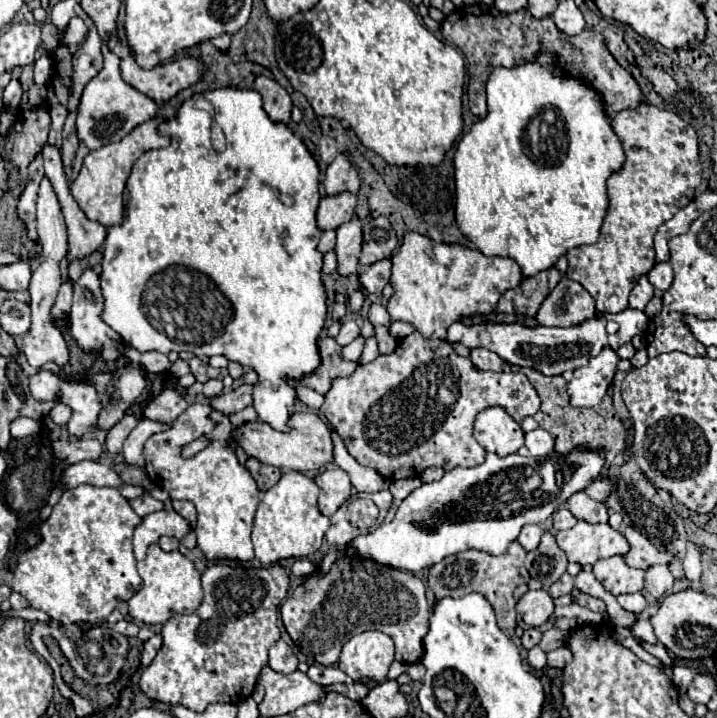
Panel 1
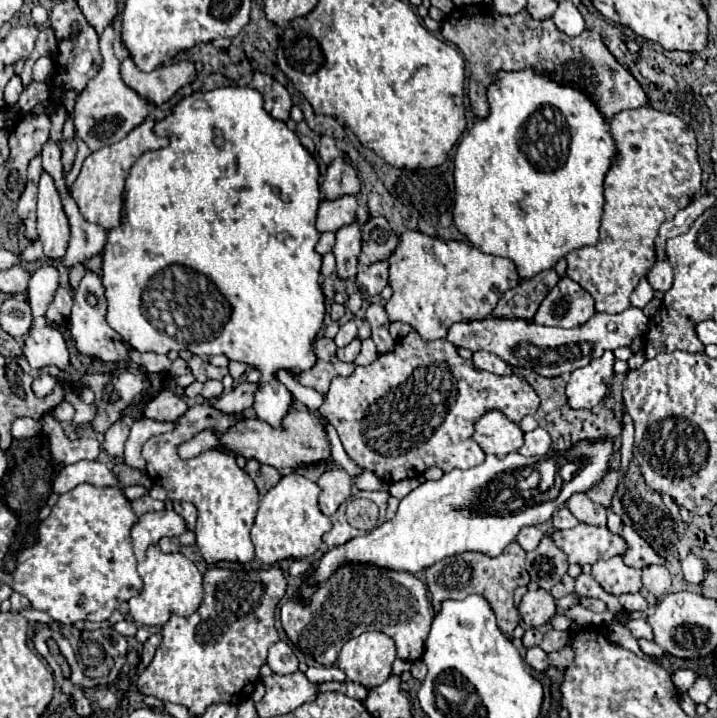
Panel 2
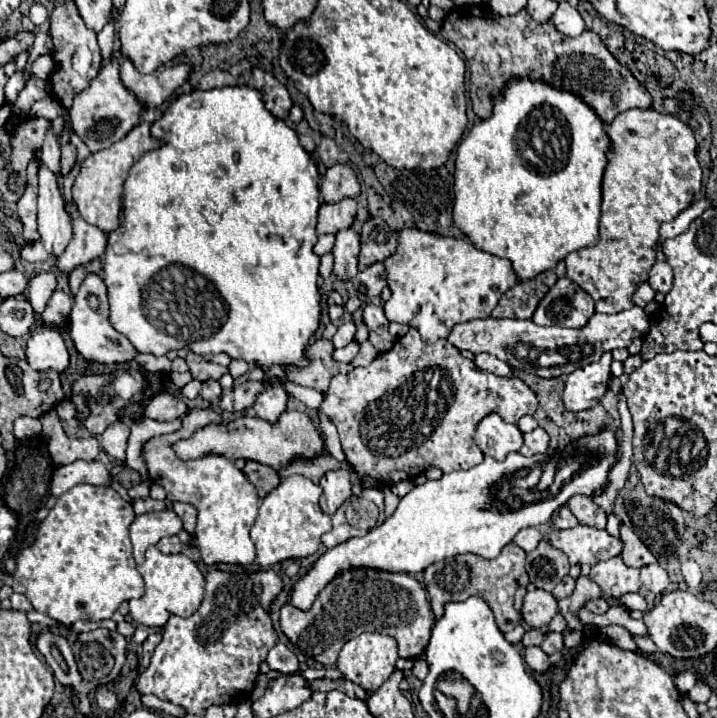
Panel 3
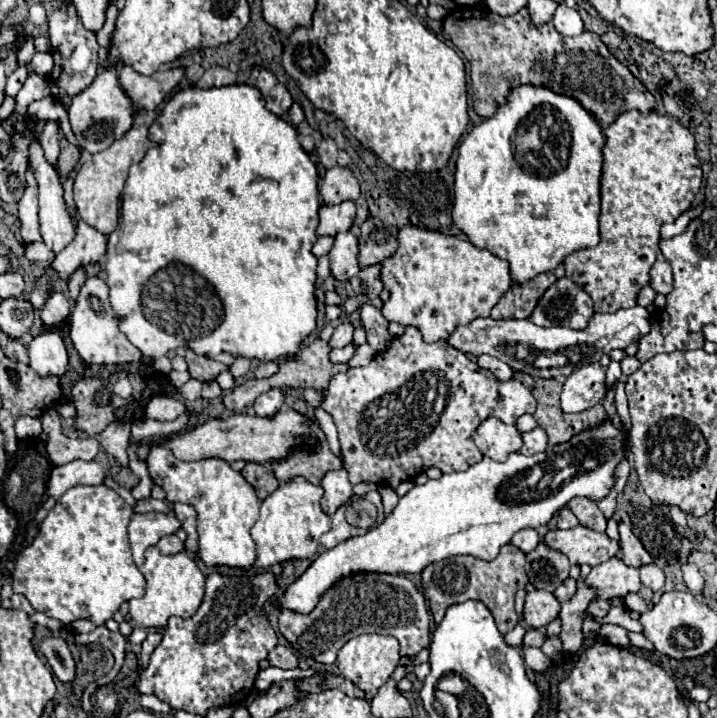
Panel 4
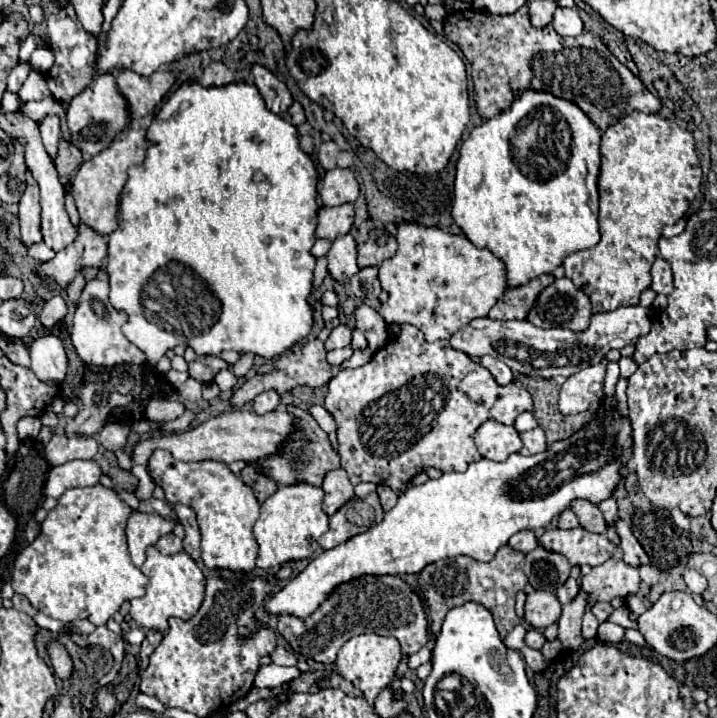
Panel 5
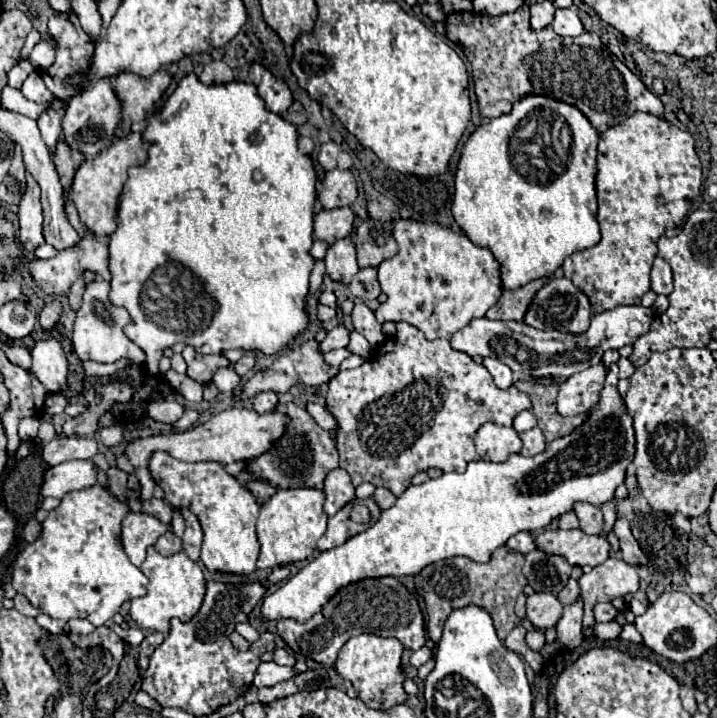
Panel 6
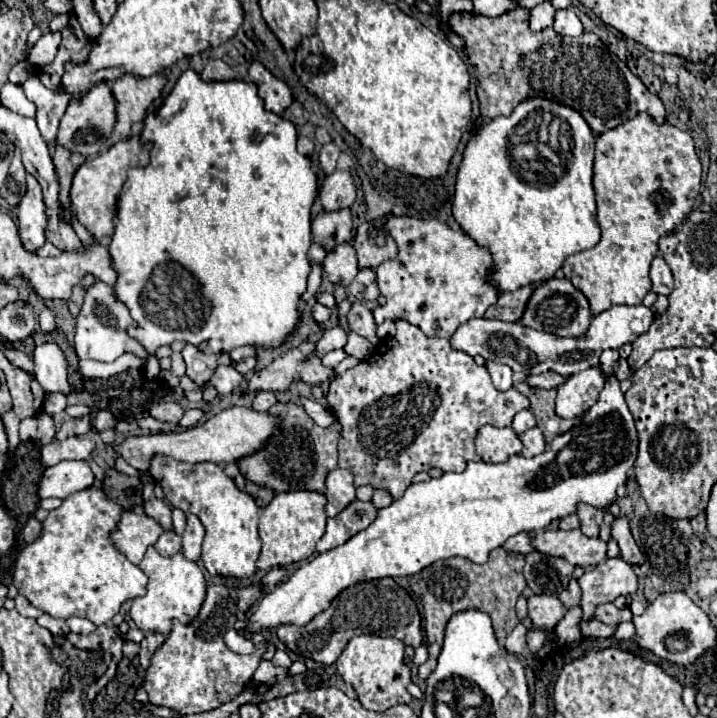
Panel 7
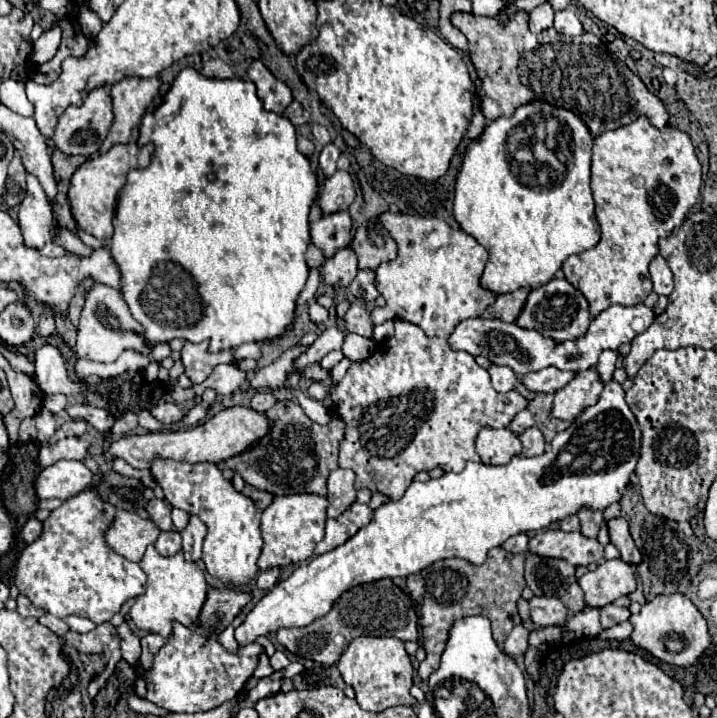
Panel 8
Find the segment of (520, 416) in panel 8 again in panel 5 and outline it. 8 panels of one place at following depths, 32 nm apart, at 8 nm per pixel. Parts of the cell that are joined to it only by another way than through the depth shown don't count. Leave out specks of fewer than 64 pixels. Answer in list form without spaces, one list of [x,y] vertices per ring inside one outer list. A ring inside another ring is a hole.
[[[530,412],[520,414],[520,416],[516,418],[516,422],[514,422],[514,428],[516,428],[518,432],[526,432],[526,430],[532,430],[532,428],[536,428],[536,426],[538,426],[538,422],[536,422],[536,418],[534,418]]]

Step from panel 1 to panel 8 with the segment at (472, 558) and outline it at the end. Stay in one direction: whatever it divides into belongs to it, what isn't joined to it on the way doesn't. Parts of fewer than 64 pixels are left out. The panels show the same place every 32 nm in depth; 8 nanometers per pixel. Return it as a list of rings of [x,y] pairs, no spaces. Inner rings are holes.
[[[492,548],[492,552],[488,552],[488,560],[482,566],[470,564],[462,558],[446,558],[408,576],[406,588],[412,600],[420,606],[422,642],[426,648],[426,660],[420,662],[418,676],[426,682],[428,676],[438,668],[440,654],[448,638],[448,628],[452,626],[452,620],[456,620],[456,616],[468,616],[472,612],[488,616],[492,622],[494,640],[502,648],[506,636],[516,624],[520,624],[516,602],[522,596],[524,586],[524,554],[512,554],[504,548]]]

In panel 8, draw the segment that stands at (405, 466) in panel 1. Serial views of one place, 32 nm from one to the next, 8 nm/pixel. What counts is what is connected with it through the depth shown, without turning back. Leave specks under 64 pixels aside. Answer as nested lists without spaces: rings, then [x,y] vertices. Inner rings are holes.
[[[394,320],[394,324],[396,324],[396,334],[392,338],[384,340],[384,342],[378,342],[374,354],[368,360],[354,362],[348,368],[348,372],[344,374],[344,378],[340,382],[336,382],[336,384],[330,386],[330,394],[328,396],[330,396],[334,412],[346,424],[346,428],[344,428],[344,440],[340,442],[340,460],[338,460],[338,466],[340,468],[350,468],[356,474],[356,484],[354,484],[356,488],[370,488],[372,492],[378,490],[378,492],[384,492],[390,500],[400,500],[402,494],[406,492],[406,488],[410,486],[410,482],[414,480],[414,476],[418,472],[422,472],[422,470],[428,472],[432,468],[442,468],[444,472],[462,472],[464,466],[466,466],[466,462],[470,462],[470,460],[478,462],[480,456],[474,452],[474,440],[476,440],[478,428],[482,428],[482,426],[506,428],[512,422],[512,418],[520,410],[524,410],[528,406],[528,400],[522,394],[518,394],[516,390],[512,390],[508,394],[496,392],[492,388],[492,384],[490,384],[490,374],[482,366],[476,364],[474,356],[470,356],[468,352],[450,350],[450,344],[448,344],[446,338],[428,338],[416,324],[410,324],[406,320]]]

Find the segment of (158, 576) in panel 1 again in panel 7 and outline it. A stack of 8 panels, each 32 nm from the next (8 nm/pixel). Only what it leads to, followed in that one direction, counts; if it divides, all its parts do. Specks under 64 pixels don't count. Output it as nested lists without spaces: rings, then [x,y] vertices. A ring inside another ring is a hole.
[[[152,546],[148,548],[144,560],[140,562],[140,570],[148,576],[148,586],[146,586],[148,592],[140,598],[134,598],[130,608],[130,618],[136,622],[140,630],[160,632],[168,636],[172,628],[172,618],[178,618],[182,624],[194,620],[194,616],[200,612],[206,594],[206,580],[196,562],[186,560],[182,552],[174,556],[160,556]]]

